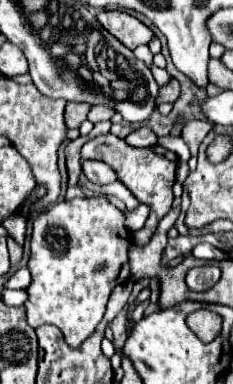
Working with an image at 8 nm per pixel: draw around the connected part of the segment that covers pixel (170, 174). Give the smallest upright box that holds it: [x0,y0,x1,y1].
[82,134,178,244]

